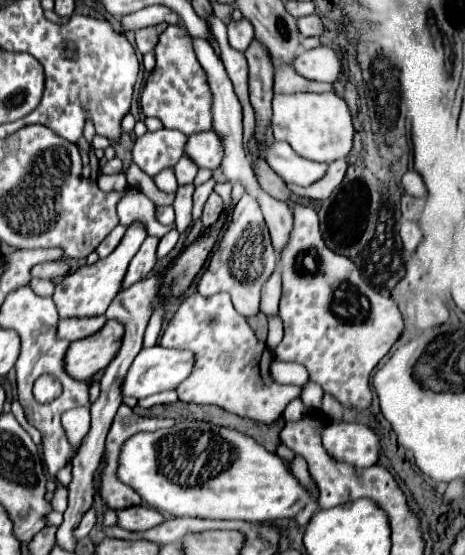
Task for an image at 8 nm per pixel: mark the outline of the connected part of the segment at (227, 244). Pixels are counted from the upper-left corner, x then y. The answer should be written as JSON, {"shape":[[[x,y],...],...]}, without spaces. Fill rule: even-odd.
{"shape":[[[242,196],[232,210],[232,218],[226,224],[216,250],[212,252],[204,272],[198,278],[198,292],[202,296],[228,292],[232,296],[234,308],[242,316],[250,318],[260,312],[262,288],[266,280],[272,276],[274,268],[276,268],[276,252],[268,228],[264,226],[264,214],[260,214],[260,206],[256,206],[256,198]]]}

